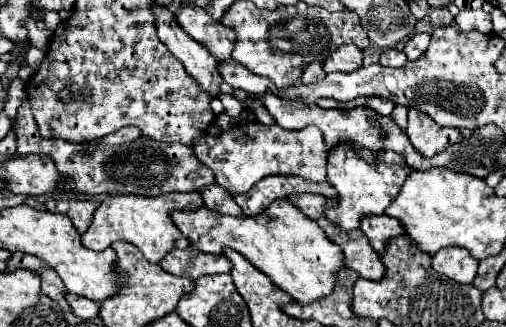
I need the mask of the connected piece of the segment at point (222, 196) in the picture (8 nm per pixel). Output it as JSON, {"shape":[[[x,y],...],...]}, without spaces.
{"shape":[[[217,183],[211,185],[209,189],[203,189],[201,195],[205,199],[207,209],[213,209],[213,211],[223,213],[223,215],[233,215],[233,217],[243,215],[239,205],[233,201],[233,197],[229,193],[225,193],[225,189],[221,189]]]}

